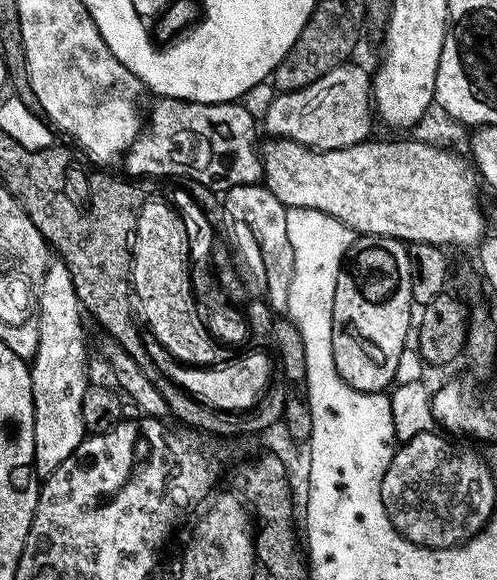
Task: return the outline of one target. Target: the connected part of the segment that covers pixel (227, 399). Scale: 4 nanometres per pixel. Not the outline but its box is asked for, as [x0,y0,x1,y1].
[146,342,271,412]

